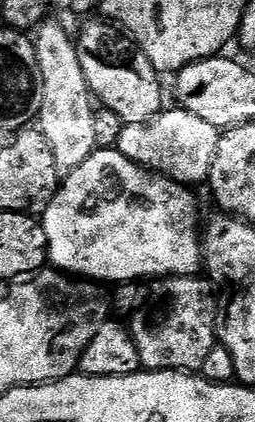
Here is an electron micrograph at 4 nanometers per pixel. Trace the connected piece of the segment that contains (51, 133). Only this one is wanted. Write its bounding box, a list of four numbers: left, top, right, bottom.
[35,23,98,174]

